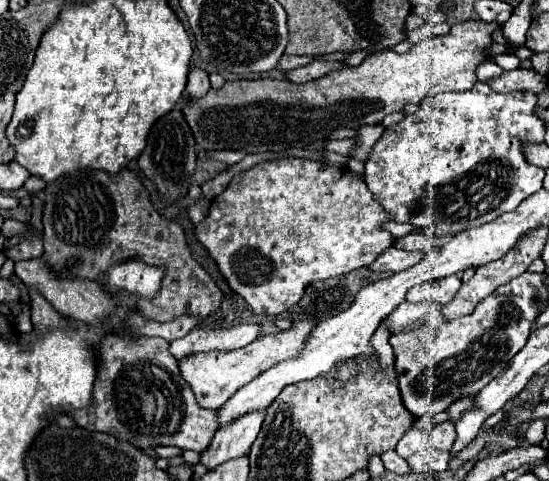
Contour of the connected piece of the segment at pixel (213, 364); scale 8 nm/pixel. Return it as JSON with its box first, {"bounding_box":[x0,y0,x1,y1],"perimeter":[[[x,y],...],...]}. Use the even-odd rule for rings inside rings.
{"bounding_box":[179,320,315,410],"perimeter":[[[313,320],[293,322],[289,330],[281,330],[277,334],[261,336],[261,338],[253,340],[251,344],[247,344],[245,348],[239,348],[239,350],[231,350],[231,352],[225,352],[225,354],[221,354],[221,352],[203,352],[203,354],[197,354],[197,356],[189,356],[189,358],[181,360],[179,368],[181,368],[183,378],[189,380],[189,386],[193,390],[193,394],[195,394],[197,404],[201,408],[217,410],[241,386],[245,386],[253,378],[257,378],[267,368],[275,366],[277,362],[297,358],[301,354],[301,348],[305,346],[305,336],[309,336],[309,332],[313,332],[313,328],[315,328]]]}

